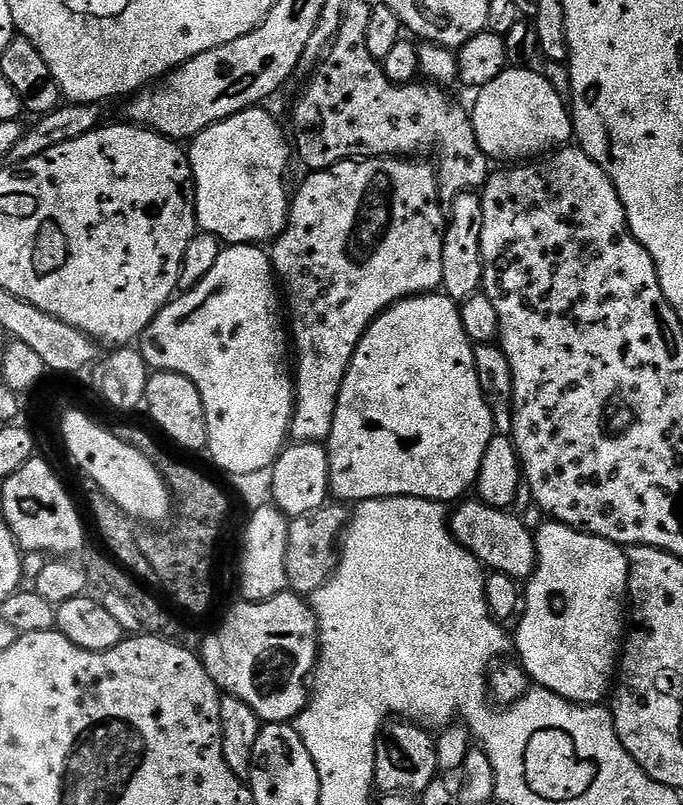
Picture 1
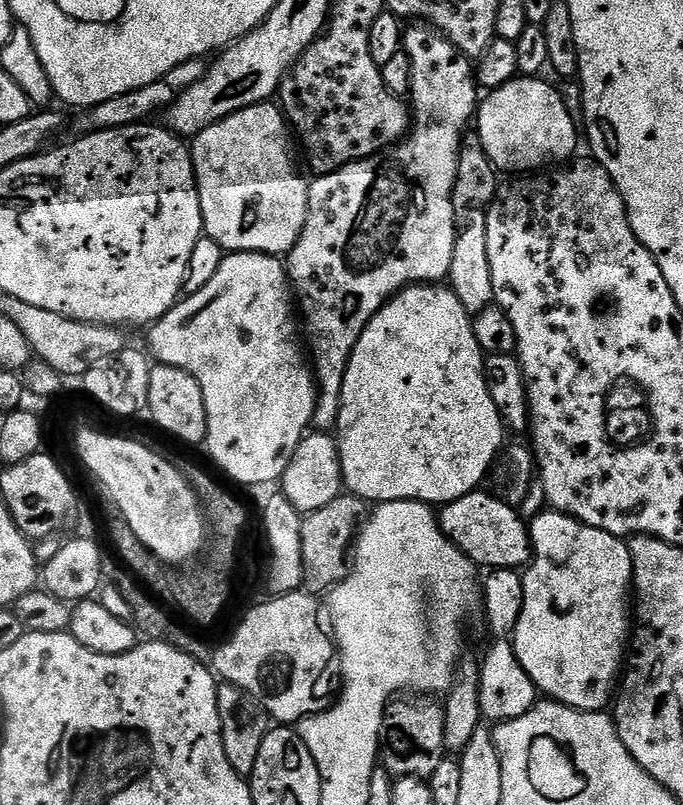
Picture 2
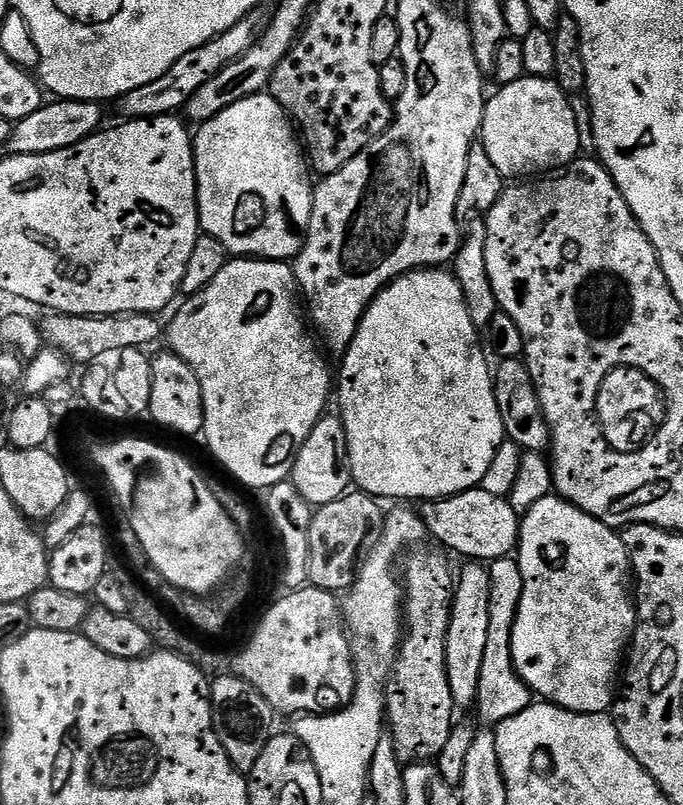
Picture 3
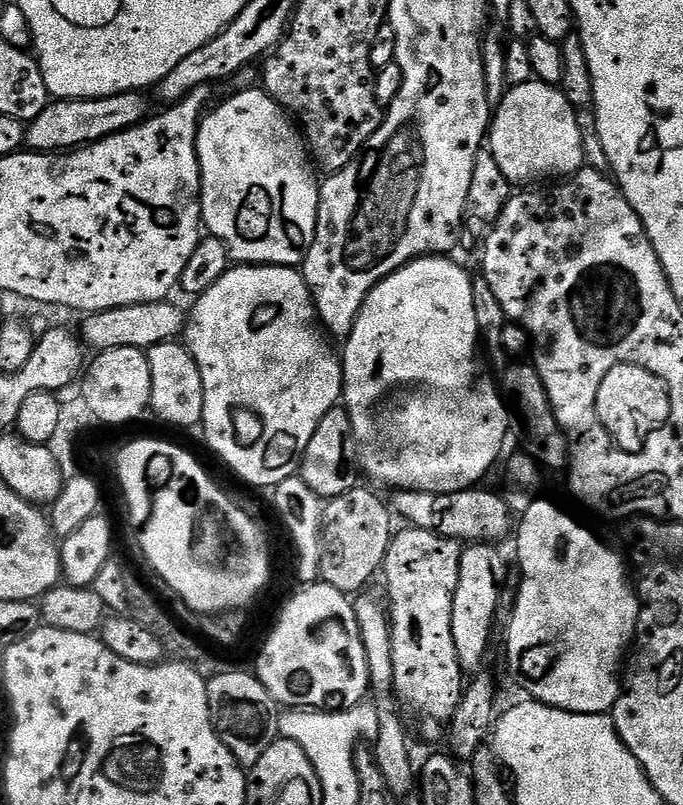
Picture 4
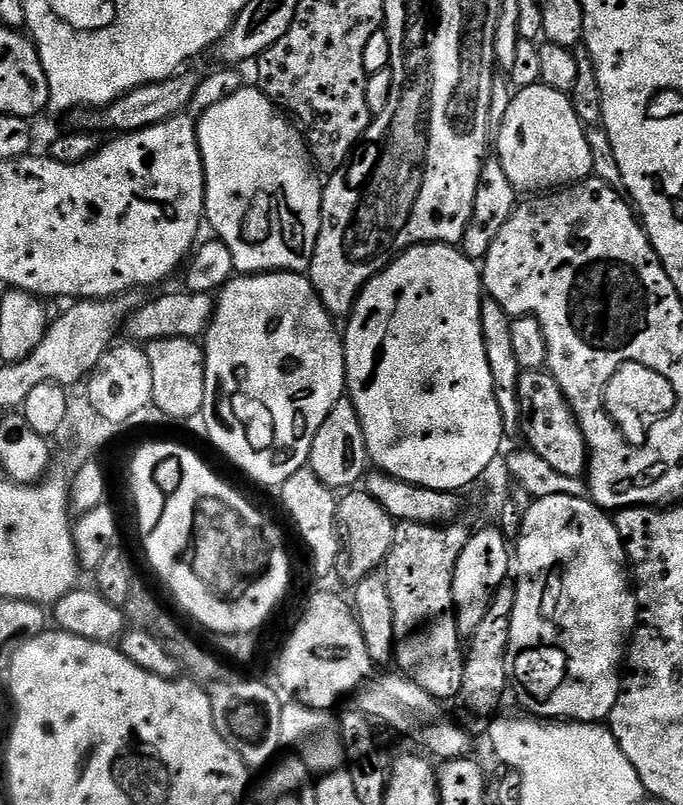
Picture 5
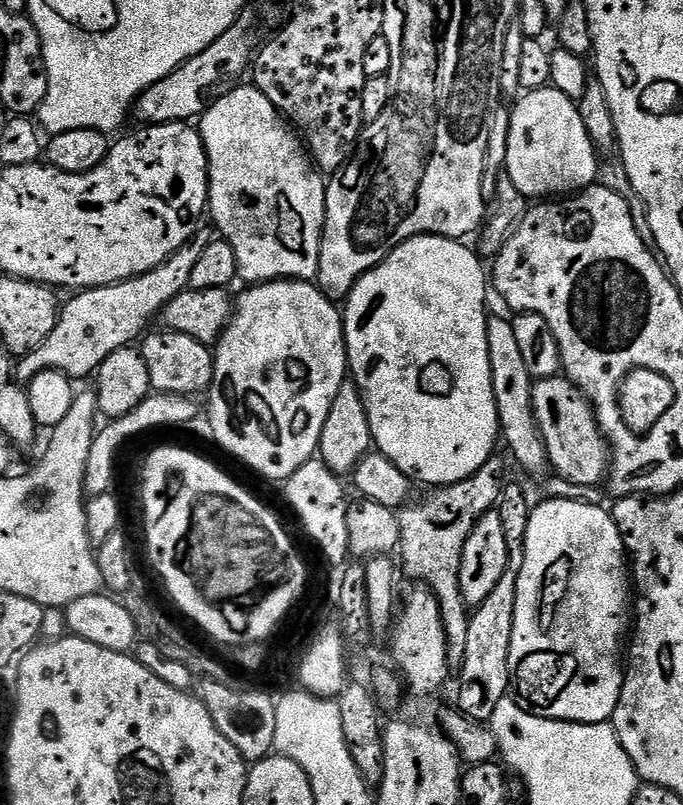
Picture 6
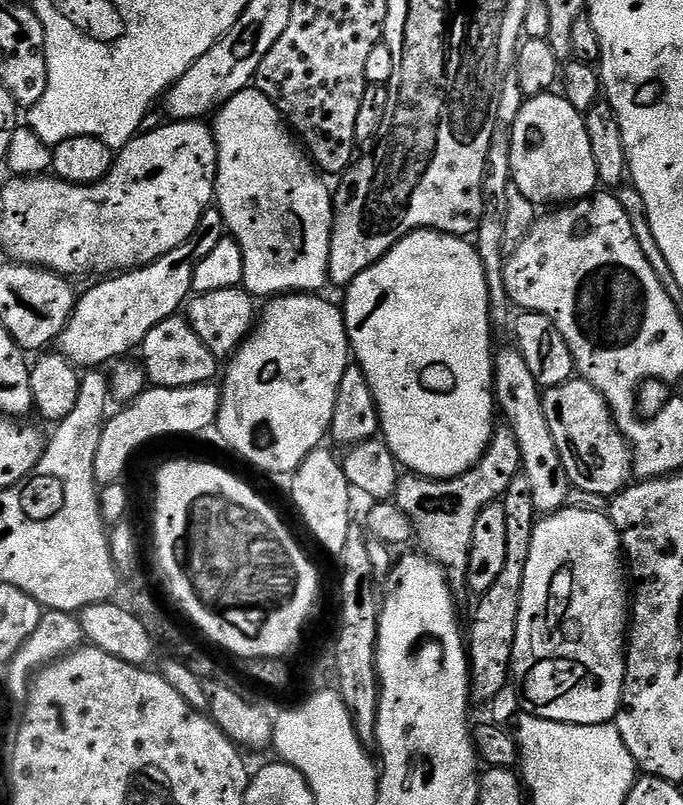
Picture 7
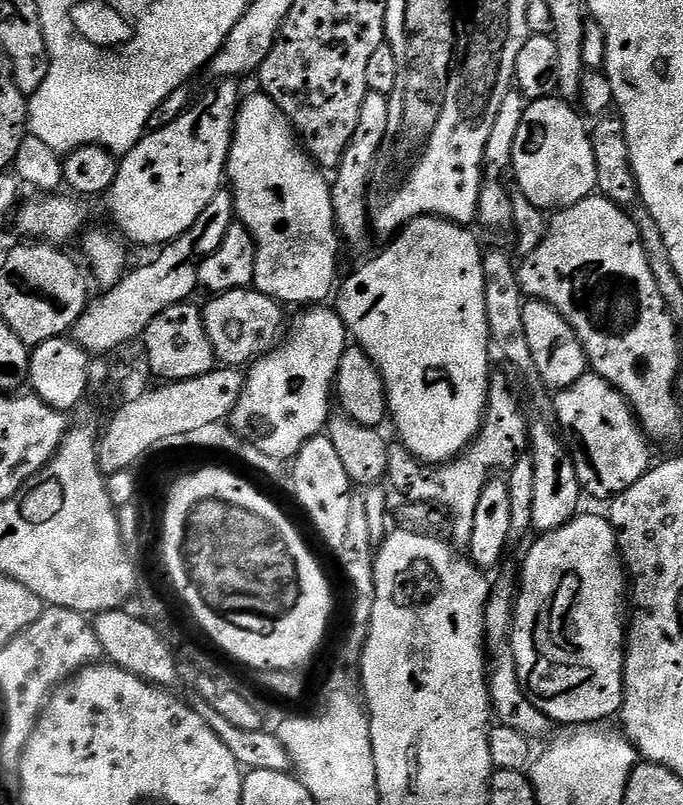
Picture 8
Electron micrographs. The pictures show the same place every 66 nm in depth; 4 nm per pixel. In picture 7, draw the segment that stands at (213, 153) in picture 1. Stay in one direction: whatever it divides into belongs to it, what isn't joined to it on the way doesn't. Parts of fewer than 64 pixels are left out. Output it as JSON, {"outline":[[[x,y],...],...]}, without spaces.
{"outline":[[[254,86],[243,88],[238,94],[223,101],[215,116],[214,204],[222,214],[227,235],[236,240],[242,250],[244,291],[252,293],[256,298],[271,298],[293,292],[319,293],[320,287],[329,283],[328,258],[334,211],[334,196],[330,188],[328,192],[324,185],[325,177],[302,151],[297,137],[274,102],[270,102],[270,98],[266,98],[266,94]]]}

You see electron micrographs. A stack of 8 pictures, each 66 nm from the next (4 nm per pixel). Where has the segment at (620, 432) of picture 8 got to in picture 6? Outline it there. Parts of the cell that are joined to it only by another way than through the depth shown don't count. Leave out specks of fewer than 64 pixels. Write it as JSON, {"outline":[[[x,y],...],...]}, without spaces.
{"outline":[[[561,374],[542,378],[532,385],[532,413],[536,419],[536,425],[540,431],[542,442],[546,446],[546,454],[551,471],[556,471],[564,480],[577,484],[580,488],[592,488],[595,484],[603,485],[610,467],[610,449],[602,430],[596,421],[596,415],[592,412],[592,406],[583,394],[581,394],[568,377]]]}

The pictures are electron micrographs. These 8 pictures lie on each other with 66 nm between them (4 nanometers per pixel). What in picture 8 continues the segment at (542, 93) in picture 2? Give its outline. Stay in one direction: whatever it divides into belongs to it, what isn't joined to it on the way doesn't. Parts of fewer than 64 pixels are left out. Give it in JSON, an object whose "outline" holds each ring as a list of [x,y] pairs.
{"outline":[[[559,98],[531,101],[525,107],[522,126],[518,126],[518,138],[514,138],[510,172],[511,175],[516,175],[515,187],[541,210],[569,208],[596,192],[592,138],[586,124],[584,128],[583,122],[580,121],[581,113],[576,113],[572,108],[575,107],[571,103]]]}

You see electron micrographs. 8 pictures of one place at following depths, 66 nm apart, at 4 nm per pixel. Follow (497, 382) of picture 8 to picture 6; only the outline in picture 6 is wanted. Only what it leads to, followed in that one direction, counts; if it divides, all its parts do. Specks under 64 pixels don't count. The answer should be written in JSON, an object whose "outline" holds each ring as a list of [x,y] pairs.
{"outline":[[[488,460],[475,474],[462,482],[433,487],[429,491],[432,492],[429,496],[405,504],[398,512],[399,563],[404,563],[406,575],[413,576],[416,582],[427,586],[436,595],[436,601],[440,603],[444,633],[448,639],[448,662],[452,666],[458,666],[464,660],[470,615],[470,609],[462,598],[460,586],[462,550],[470,538],[470,530],[474,530],[476,523],[500,503],[500,491],[503,490],[506,480],[505,477],[500,477],[498,460]]]}

